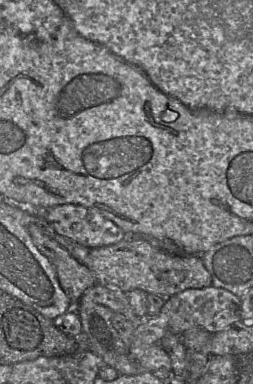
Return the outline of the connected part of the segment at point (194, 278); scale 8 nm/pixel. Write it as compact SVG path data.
M126 237L113 245L90 249L85 266L93 273L96 284L122 292L138 289L147 294L169 298L187 289L212 286L212 277L201 257L202 255L171 255L148 241Z

